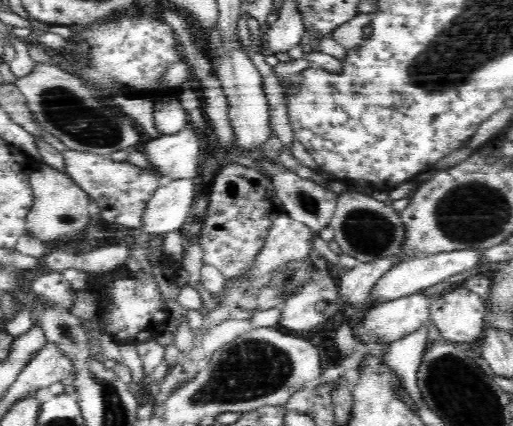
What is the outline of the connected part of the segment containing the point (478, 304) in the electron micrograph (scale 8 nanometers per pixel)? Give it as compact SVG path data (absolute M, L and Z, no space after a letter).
M461 285L432 306L431 323L446 340L472 343L483 331L484 314L483 298Z

